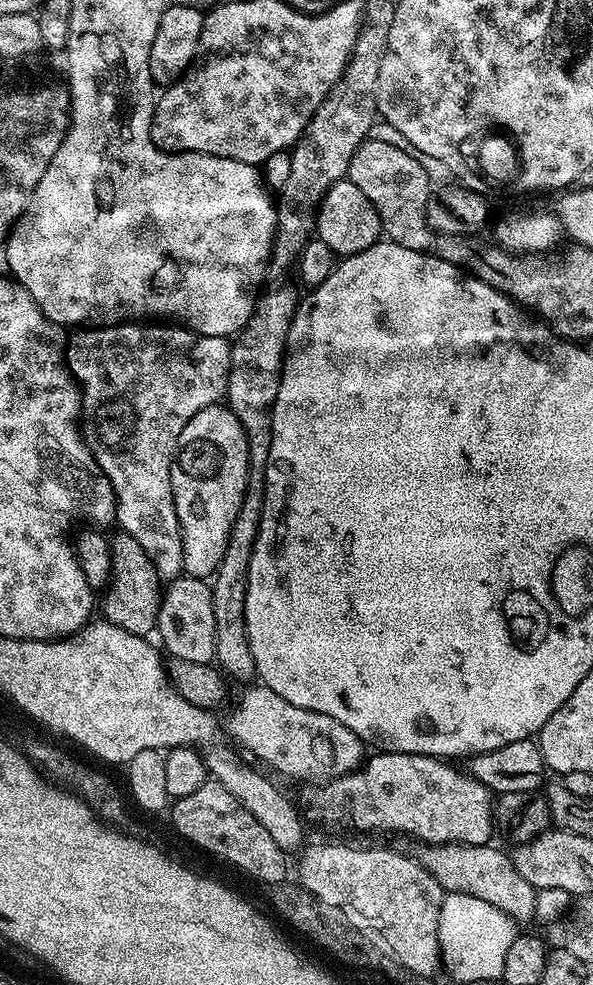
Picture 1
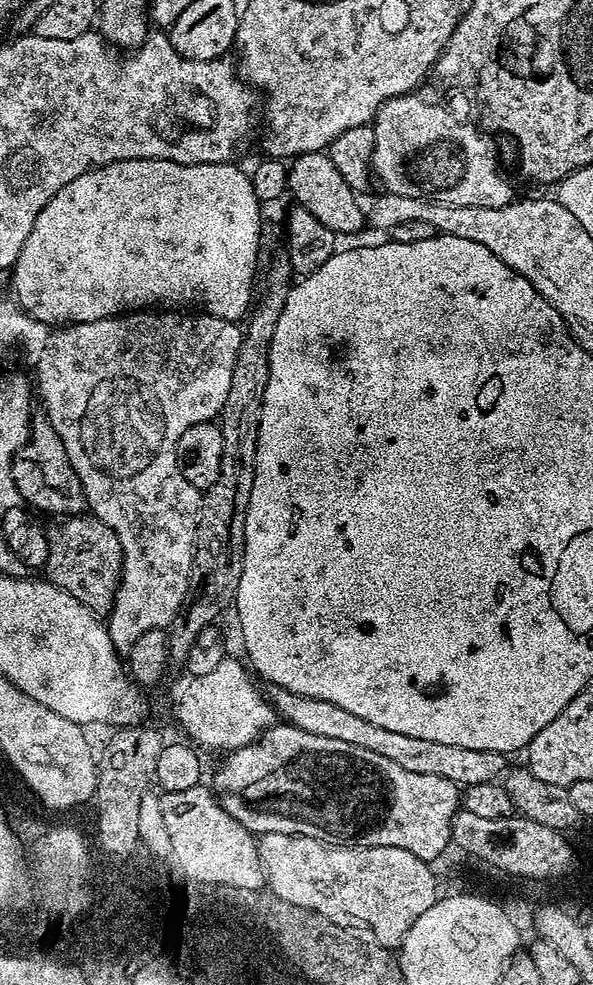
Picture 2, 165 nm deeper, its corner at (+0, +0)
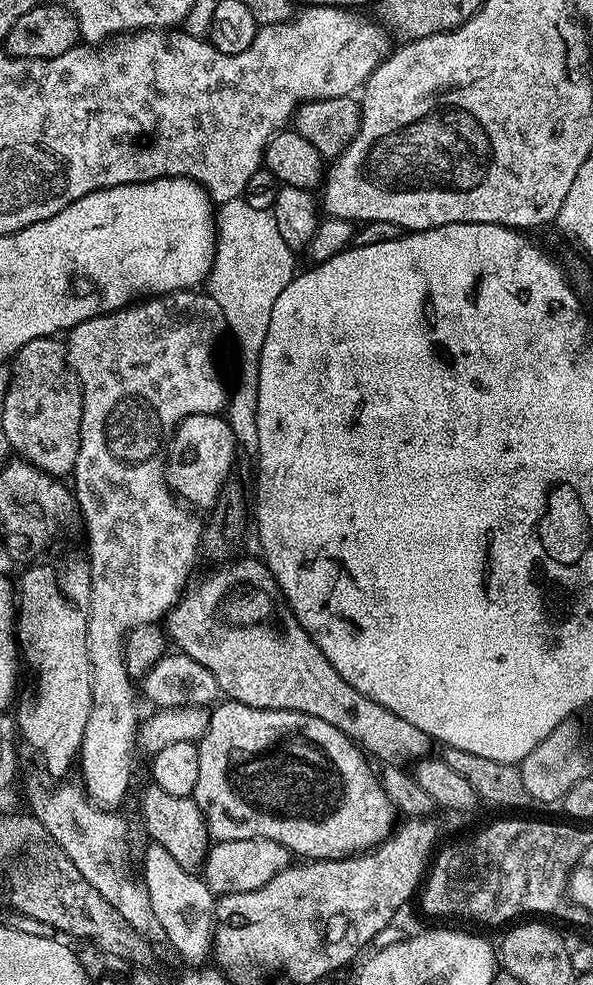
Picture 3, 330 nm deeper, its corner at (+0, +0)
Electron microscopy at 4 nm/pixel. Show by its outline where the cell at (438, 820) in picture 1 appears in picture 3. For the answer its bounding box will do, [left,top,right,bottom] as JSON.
[191,699,398,861]

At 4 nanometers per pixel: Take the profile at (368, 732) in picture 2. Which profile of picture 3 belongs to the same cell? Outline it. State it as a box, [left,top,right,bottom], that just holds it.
[162,559,434,766]

